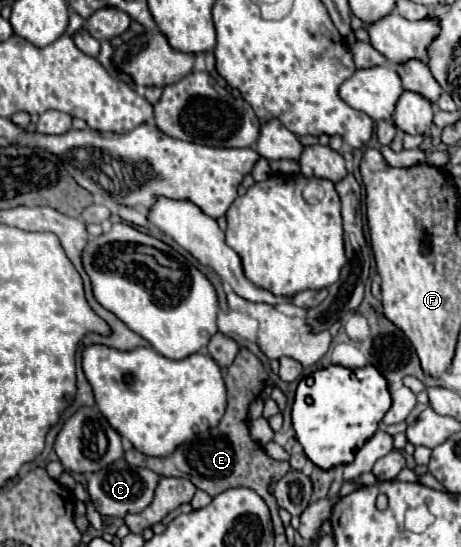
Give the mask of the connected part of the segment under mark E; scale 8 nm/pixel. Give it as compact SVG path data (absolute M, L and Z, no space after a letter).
M240 349L234 363L230 365L226 377L226 391L228 391L228 407L224 417L220 419L218 427L200 433L198 437L194 437L192 441L180 445L174 455L170 457L148 457L138 453L136 449L128 449L124 453L124 459L136 467L146 467L152 469L154 473L158 473L160 477L184 477L190 479L198 489L206 491L210 497L220 495L226 489L234 489L234 487L250 487L252 491L256 491L266 505L270 507L272 513L272 523L274 523L274 531L284 531L282 521L278 517L278 505L276 499L268 493L266 485L278 477L278 473L286 473L288 471L288 463L284 461L276 461L272 457L266 455L266 451L254 443L248 435L248 423L246 423L246 415L248 415L248 405L260 395L260 391L264 389L266 383L266 373L262 369L262 363L248 351L248 349Z

